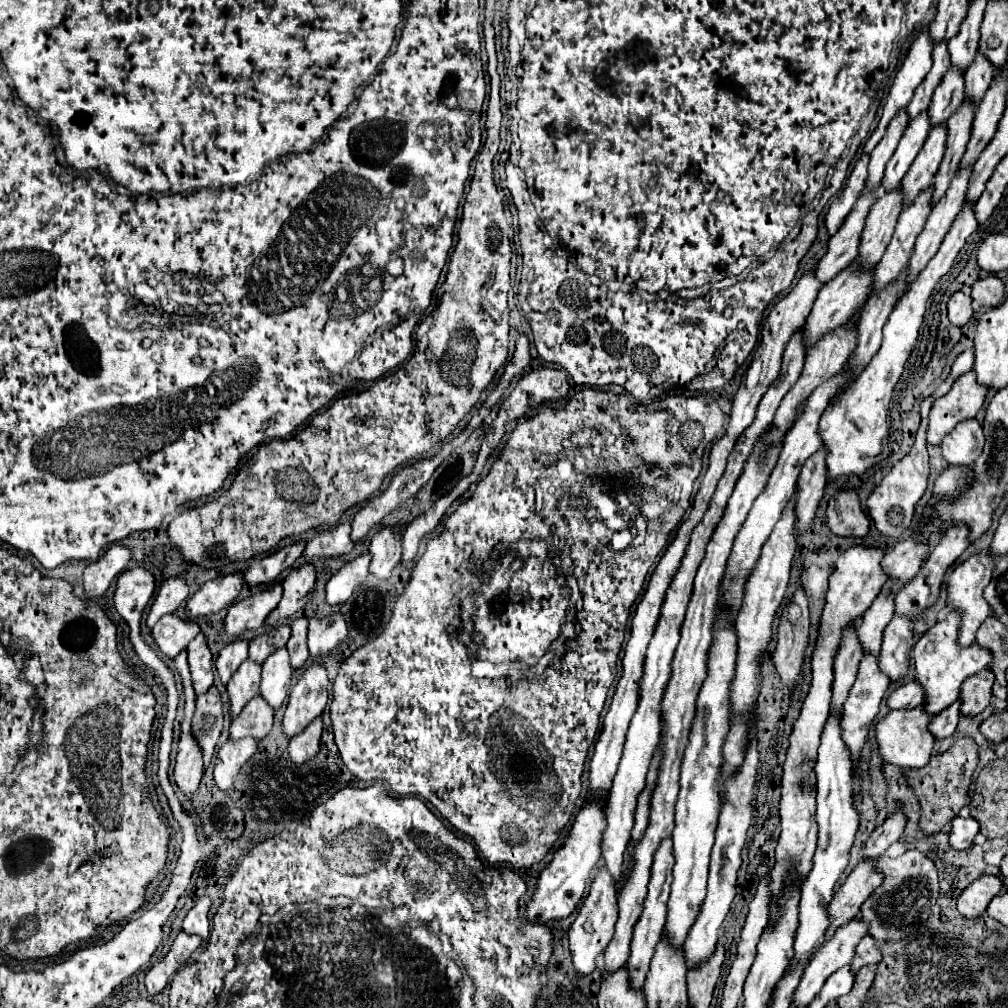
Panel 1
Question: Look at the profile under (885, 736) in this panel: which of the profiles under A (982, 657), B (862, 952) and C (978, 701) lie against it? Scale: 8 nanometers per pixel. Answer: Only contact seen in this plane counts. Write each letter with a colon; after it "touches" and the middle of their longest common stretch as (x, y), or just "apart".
A: touches (929, 723)
B: apart
C: apart

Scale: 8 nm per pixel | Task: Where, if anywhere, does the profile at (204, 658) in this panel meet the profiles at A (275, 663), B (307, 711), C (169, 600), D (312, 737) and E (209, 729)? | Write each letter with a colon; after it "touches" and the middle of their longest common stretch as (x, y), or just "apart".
A: apart
B: apart
C: apart
D: apart
E: touches (205, 692)

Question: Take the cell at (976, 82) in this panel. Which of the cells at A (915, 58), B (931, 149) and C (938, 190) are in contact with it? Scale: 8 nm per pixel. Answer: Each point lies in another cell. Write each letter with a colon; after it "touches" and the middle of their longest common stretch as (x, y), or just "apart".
A: apart
B: apart
C: touches (970, 102)

